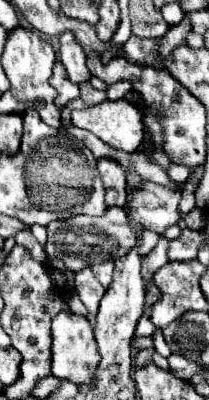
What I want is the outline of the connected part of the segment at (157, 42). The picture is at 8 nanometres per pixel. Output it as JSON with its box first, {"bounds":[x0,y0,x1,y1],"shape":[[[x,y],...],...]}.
{"bounds":[122,19,190,67],"shape":[[[184,19],[180,25],[170,27],[166,37],[162,39],[140,39],[132,35],[124,45],[122,57],[128,57],[130,61],[136,61],[136,63],[148,63],[152,67],[164,67],[162,59],[168,57],[174,47],[182,45],[188,33],[190,33],[188,19]]]}

